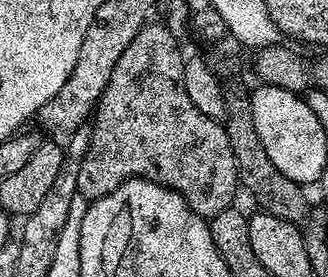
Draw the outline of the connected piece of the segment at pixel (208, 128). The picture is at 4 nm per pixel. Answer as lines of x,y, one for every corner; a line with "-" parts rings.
152,21
140,30
134,41
130,41
126,53
118,57
118,65
114,65
114,73
110,73
110,81
90,119
92,136
78,169
77,195
89,201
101,199
118,189
125,179
149,179
176,191
195,215
206,220
233,206
238,180
227,129
221,120
206,117
206,113
190,101
184,88
186,59
180,56
179,45
170,29
160,21

